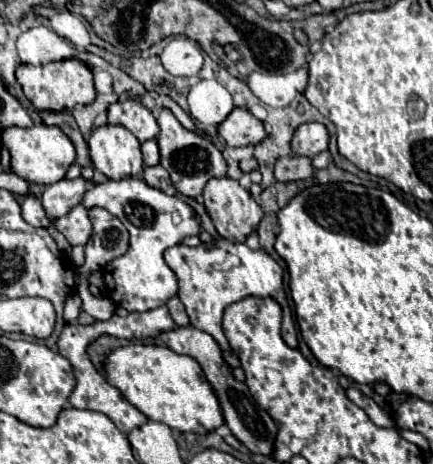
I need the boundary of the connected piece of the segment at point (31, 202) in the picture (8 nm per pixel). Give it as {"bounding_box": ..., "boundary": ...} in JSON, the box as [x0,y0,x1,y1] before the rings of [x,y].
{"bounding_box":[22,195,52,227],"boundary":[[[28,195],[26,199],[24,199],[24,205],[22,205],[24,209],[22,209],[22,217],[30,223],[30,225],[34,225],[34,227],[48,227],[50,223],[52,223],[52,219],[46,215],[46,211],[44,211],[44,207],[42,207],[42,203],[40,203],[40,199],[38,197],[34,197],[34,195]]]}

